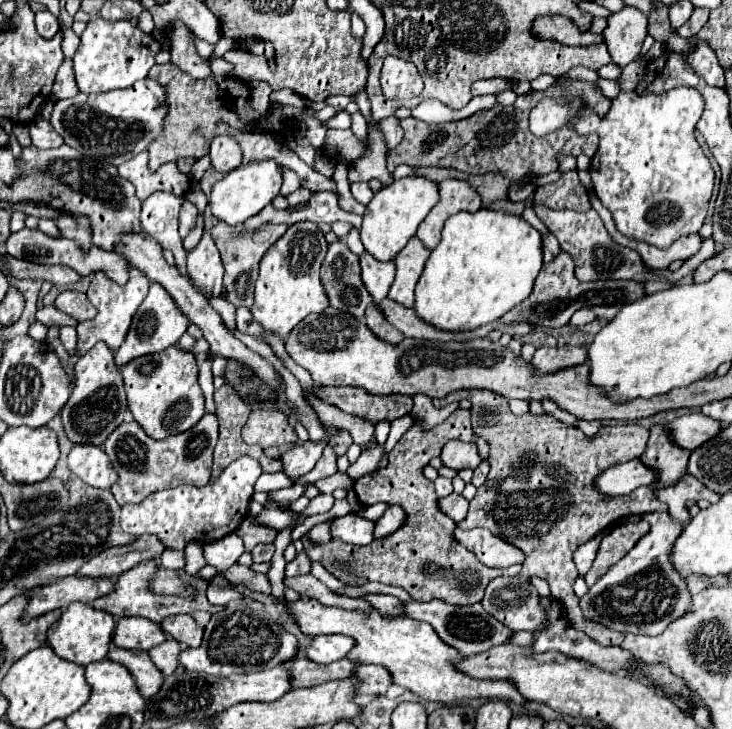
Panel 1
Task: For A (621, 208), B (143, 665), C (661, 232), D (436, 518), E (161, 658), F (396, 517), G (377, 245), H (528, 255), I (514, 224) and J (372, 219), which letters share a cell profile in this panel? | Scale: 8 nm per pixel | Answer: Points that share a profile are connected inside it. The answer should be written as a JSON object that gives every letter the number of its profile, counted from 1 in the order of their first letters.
{"A":1,"B":2,"C":1,"D":3,"E":4,"F":5,"G":6,"H":7,"I":7,"J":6}

